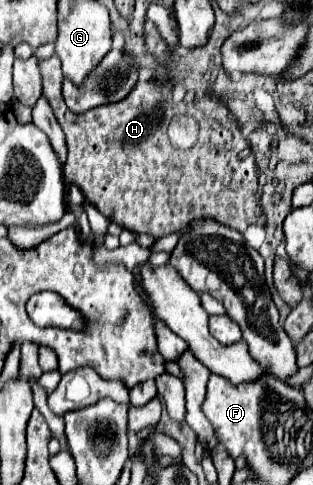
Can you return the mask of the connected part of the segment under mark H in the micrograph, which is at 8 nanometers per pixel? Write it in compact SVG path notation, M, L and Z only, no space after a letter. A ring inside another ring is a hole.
M56 56L48 60L40 60L39 68L42 76L42 94L48 98L58 124L66 134L68 144L68 160L64 166L66 182L76 184L84 198L94 204L100 214L104 214L110 222L134 232L134 234L150 234L154 238L174 234L188 226L198 218L212 218L228 228L238 232L246 232L250 224L266 226L266 216L256 200L256 164L254 154L250 150L248 140L240 132L240 124L236 116L226 108L226 104L216 96L202 96L194 102L180 102L178 106L172 102L172 92L164 92L160 82L138 82L136 88L126 96L126 100L100 106L88 110L84 114L74 114L66 108L62 98L62 70L60 60ZM176 112L196 114L200 124L200 138L190 150L178 150L170 144L166 136L166 128Z

